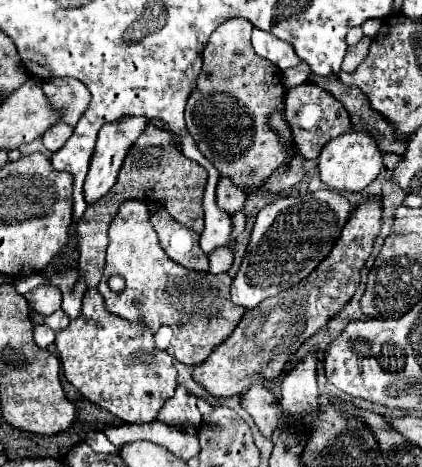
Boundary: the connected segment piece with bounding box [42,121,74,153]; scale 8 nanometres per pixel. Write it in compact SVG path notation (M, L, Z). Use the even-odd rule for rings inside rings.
M54 123L44 135L42 135L42 143L44 143L44 147L48 149L48 151L52 151L52 153L56 153L64 143L66 143L66 139L72 135L72 127L70 125L66 125L66 123Z

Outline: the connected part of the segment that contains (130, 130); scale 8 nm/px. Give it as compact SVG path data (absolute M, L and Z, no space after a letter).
M128 117L128 119L118 119L114 123L106 123L100 129L96 151L94 151L94 157L90 163L90 171L88 171L86 181L84 181L84 199L88 205L96 203L112 189L112 185L116 183L116 177L118 177L118 171L124 163L124 155L128 153L128 149L136 141L136 137L146 129L146 125L148 125L148 121L144 117Z

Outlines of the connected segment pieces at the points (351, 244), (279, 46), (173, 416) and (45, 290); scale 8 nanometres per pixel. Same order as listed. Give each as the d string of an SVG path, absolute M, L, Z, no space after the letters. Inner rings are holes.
M376 199L360 205L352 213L324 263L320 263L320 267L316 267L316 271L304 279L304 283L266 299L256 309L246 311L232 335L220 343L216 351L212 351L206 363L194 367L194 381L200 383L208 395L220 399L244 395L244 391L248 391L248 387L254 383L276 379L290 355L294 355L306 339L324 327L352 299L360 283L360 269L364 267L372 251L372 243L380 233L380 215L382 205Z
M254 29L254 31L252 31L252 47L254 47L254 51L256 51L260 57L268 59L270 63L274 63L274 65L276 65L278 69L282 69L282 71L286 71L286 69L290 69L290 67L296 67L296 65L300 63L300 59L298 59L298 55L294 53L292 45L286 43L286 41L282 41L282 39L278 39L278 37L272 35L272 33Z
M182 385L176 387L174 399L166 401L166 405L162 407L158 419L168 423L168 425L178 425L182 421L190 421L194 425L202 423L202 415L196 407L196 397L190 395Z
M54 285L38 287L38 289L34 289L32 293L28 293L24 297L30 303L32 311L36 311L38 315L50 315L50 313L58 311L60 305L62 305L62 293Z

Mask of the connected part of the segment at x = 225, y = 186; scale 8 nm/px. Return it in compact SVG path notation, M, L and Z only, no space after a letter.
M220 177L218 189L216 189L216 199L218 199L220 209L224 209L226 213L232 215L232 213L236 213L238 209L244 207L246 193L240 191L240 187L236 187L236 185L232 183L232 179Z

